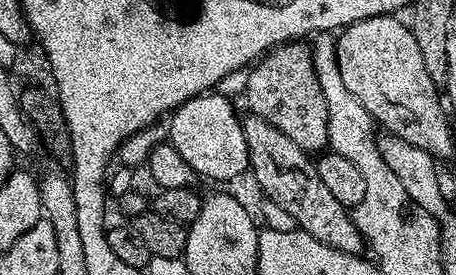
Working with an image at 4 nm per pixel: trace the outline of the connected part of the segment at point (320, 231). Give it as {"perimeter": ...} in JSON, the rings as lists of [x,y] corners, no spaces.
{"perimeter":[[[249,113],[247,117],[243,119],[243,125],[249,144],[250,171],[257,177],[265,199],[269,203],[272,201],[286,217],[293,218],[296,221],[293,223],[310,236],[314,236],[314,240],[322,240],[322,244],[347,254],[363,255],[366,243],[354,224],[349,207],[338,204],[338,200],[334,200],[334,196],[326,189],[326,184],[322,184],[322,180],[318,180],[316,163],[310,160],[309,151],[298,148],[298,144],[294,144],[294,140],[290,140],[290,136],[278,132],[278,128],[274,128],[274,124],[262,120],[257,114]]]}

